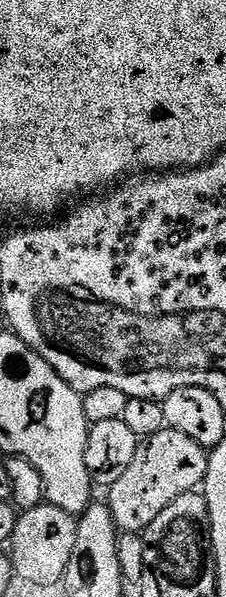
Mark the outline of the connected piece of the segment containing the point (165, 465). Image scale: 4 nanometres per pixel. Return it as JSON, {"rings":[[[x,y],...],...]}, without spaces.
{"rings":[[[164,427],[161,432],[147,437],[141,443],[134,462],[118,482],[114,482],[106,492],[106,503],[120,532],[143,533],[145,528],[178,498],[187,492],[195,492],[203,485],[208,469],[208,452],[194,438],[178,434],[178,430]]]}

